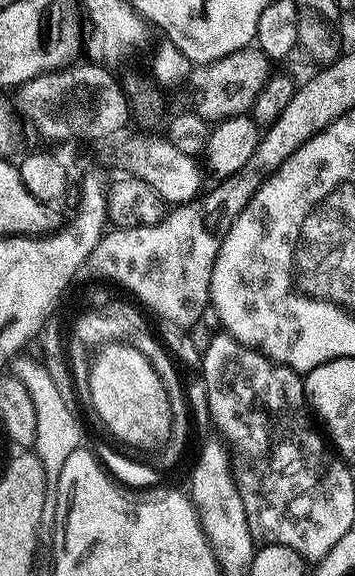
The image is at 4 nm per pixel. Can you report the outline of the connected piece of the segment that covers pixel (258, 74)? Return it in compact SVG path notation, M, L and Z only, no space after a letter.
M257 46L241 47L236 53L228 53L222 59L214 63L206 63L195 66L191 72L190 83L193 84L198 95L198 103L194 105L196 114L203 120L214 125L234 115L245 115L253 108L256 97L260 93L262 86L272 74L271 64L267 62Z

